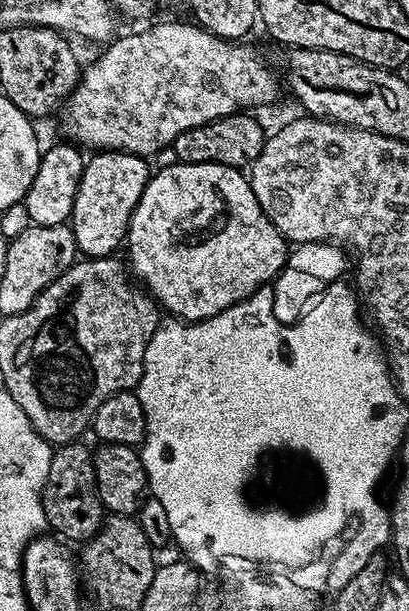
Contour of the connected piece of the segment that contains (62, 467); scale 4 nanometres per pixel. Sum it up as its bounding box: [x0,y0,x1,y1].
[41,440,107,544]

